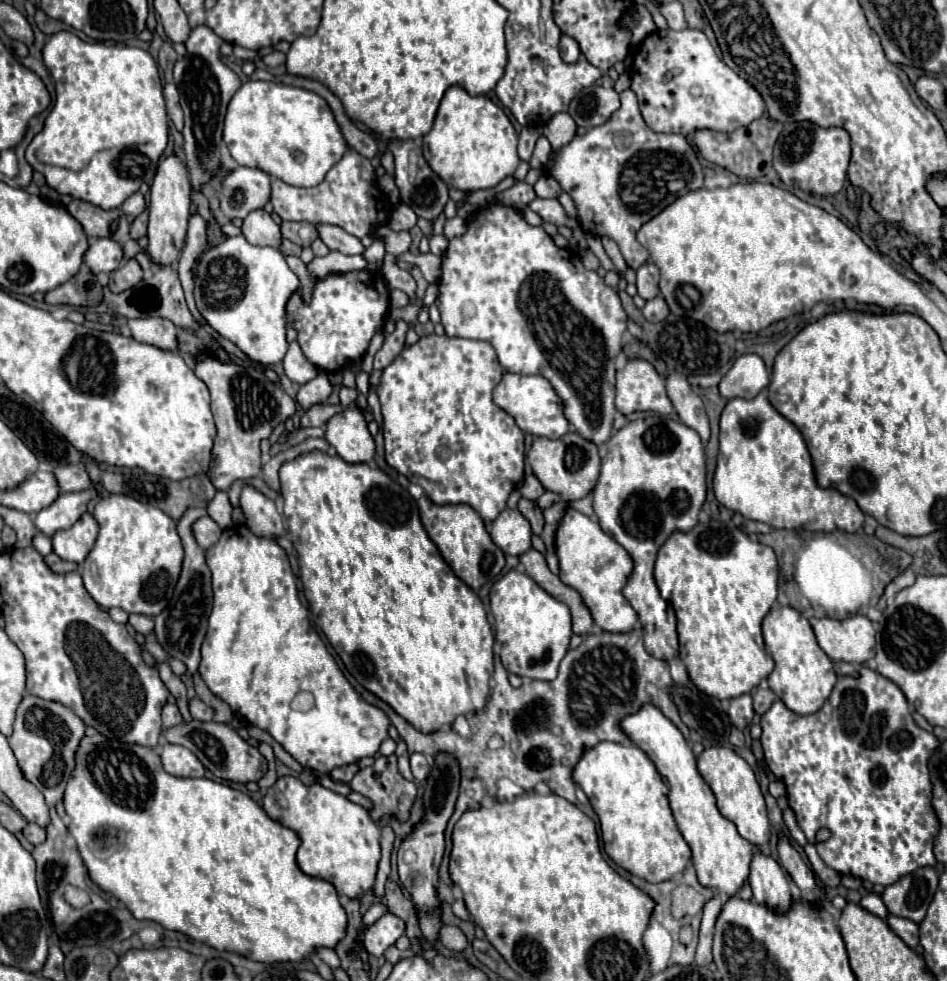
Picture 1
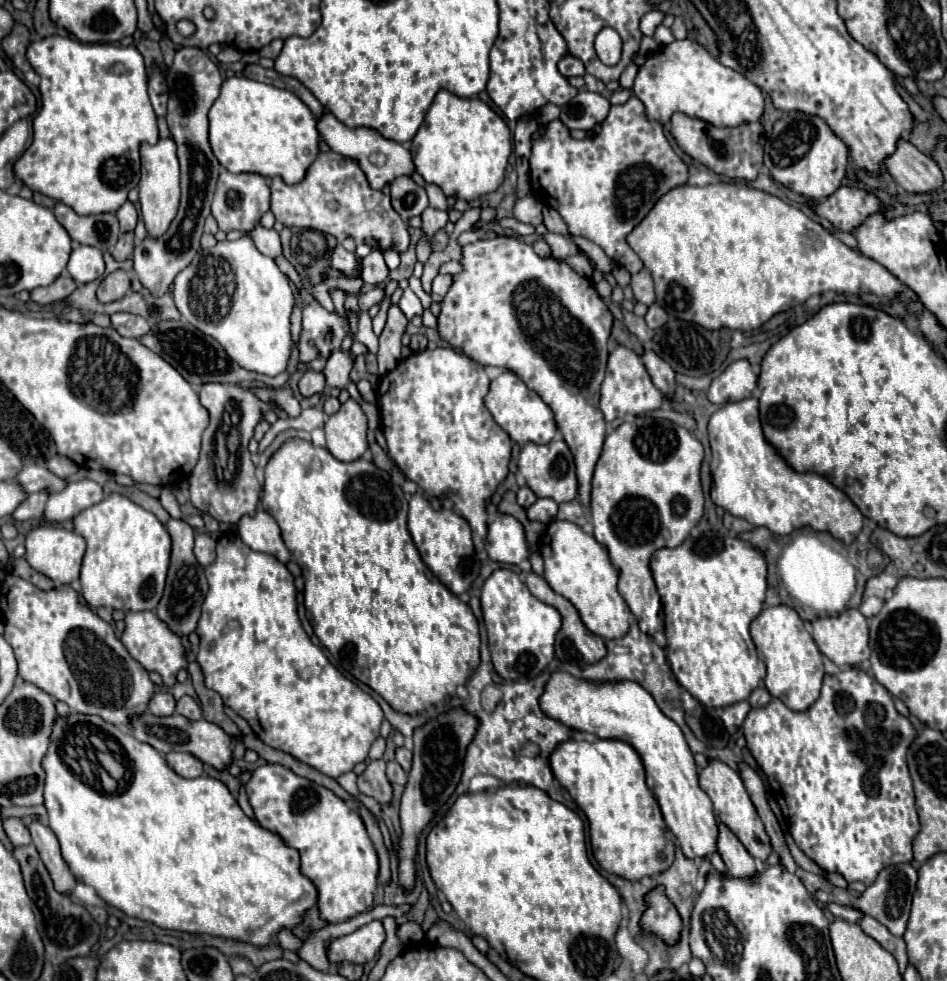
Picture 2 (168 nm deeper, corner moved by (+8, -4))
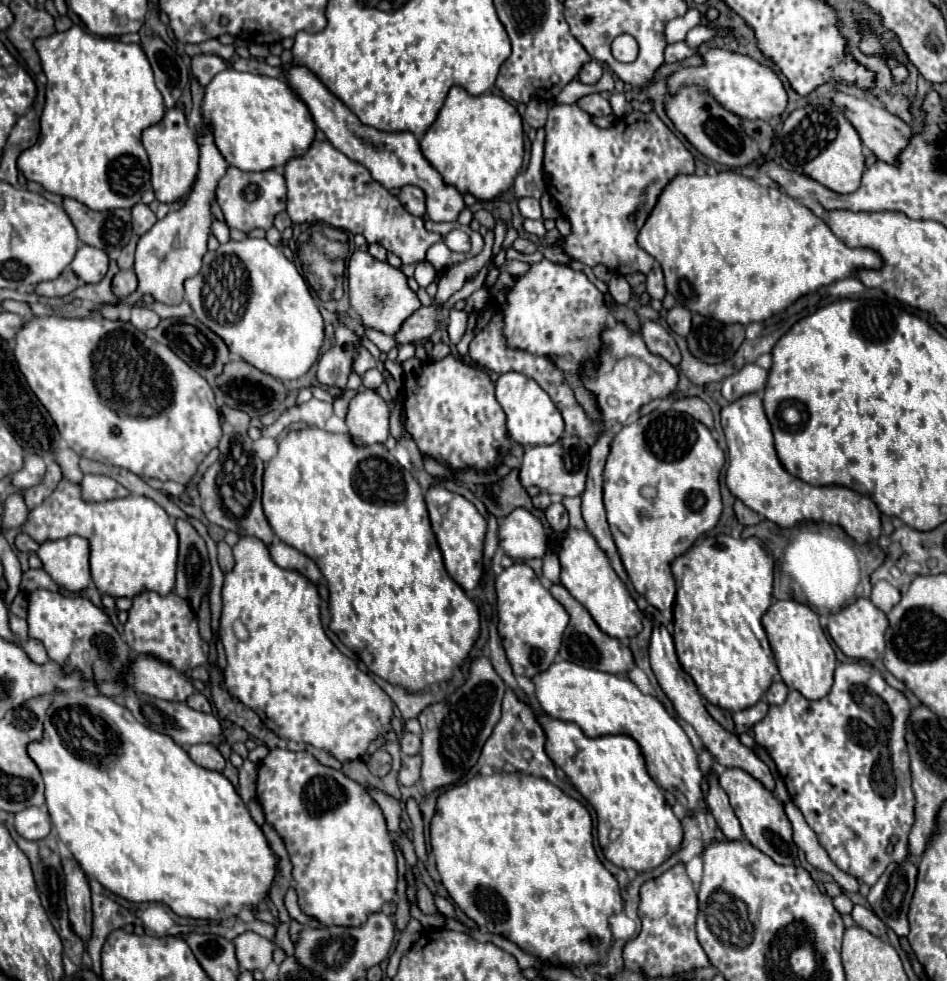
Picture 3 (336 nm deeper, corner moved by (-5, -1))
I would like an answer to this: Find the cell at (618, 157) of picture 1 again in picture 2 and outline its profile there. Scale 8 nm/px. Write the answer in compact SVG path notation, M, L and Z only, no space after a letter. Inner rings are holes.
M629 98L623 106L611 106L611 112L601 124L597 136L575 140L559 118L541 126L537 134L539 136L533 140L533 154L529 158L533 196L541 204L555 208L573 236L583 236L595 242L617 266L627 268L629 274L637 274L643 268L643 262L627 244L627 234L647 216L663 194L687 182L687 166L669 146L661 124L645 114L645 106L639 98Z

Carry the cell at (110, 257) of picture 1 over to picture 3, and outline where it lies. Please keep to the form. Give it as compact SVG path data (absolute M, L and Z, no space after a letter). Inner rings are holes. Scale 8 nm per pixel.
M82 245L76 251L76 257L70 263L70 267L84 283L96 283L108 273L108 255L102 249Z

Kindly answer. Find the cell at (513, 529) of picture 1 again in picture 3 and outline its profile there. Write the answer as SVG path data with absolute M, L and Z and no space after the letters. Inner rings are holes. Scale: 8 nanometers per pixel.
M514 509L500 525L500 547L512 559L536 559L546 553L546 535L540 519L526 509Z

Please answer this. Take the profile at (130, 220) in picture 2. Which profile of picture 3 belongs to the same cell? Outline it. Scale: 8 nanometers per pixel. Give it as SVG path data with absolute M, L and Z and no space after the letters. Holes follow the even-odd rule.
M136 203L132 207L132 227L136 235L144 235L156 223L156 215L150 211L148 205Z

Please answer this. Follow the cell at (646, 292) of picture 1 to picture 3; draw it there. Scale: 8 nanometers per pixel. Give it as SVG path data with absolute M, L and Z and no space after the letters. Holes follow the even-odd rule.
M656 263L652 267L652 271L646 275L646 291L652 299L662 299L666 295L666 287L664 287L664 275L660 265Z

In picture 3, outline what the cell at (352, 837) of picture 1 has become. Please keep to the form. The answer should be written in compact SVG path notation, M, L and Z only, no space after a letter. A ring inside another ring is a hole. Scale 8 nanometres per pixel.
M272 749L258 763L258 801L264 809L266 821L284 839L290 861L294 865L292 875L298 881L296 893L302 911L322 925L360 927L368 915L380 911L386 901L392 901L396 893L396 855L390 841L384 815L378 803L356 781L348 779L342 771L320 765L310 753Z

